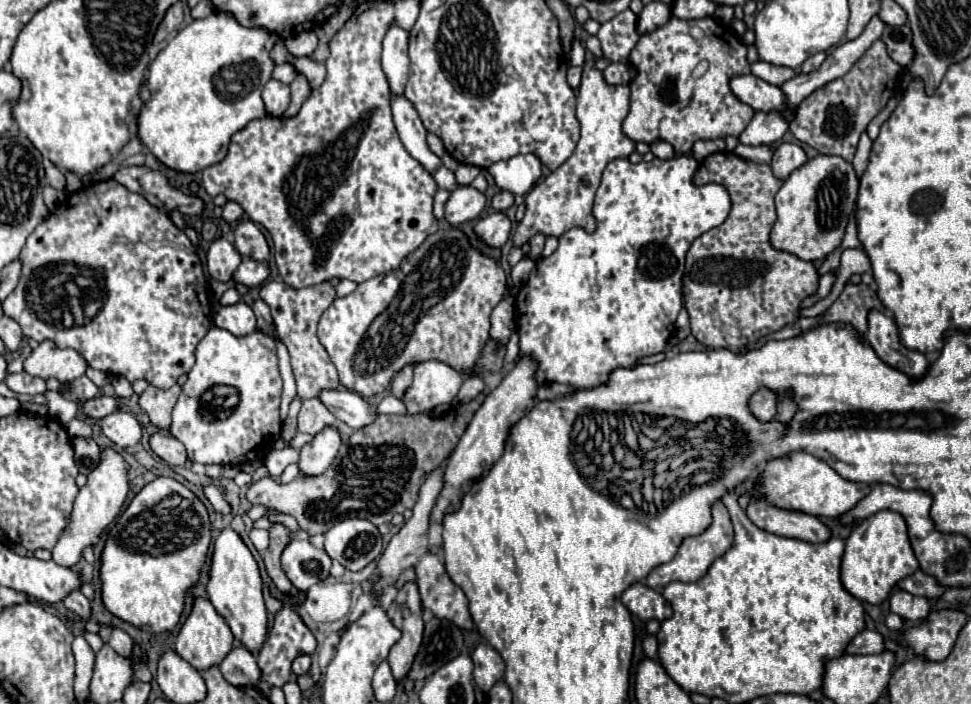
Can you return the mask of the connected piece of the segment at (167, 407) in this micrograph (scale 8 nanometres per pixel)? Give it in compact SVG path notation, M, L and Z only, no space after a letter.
M149 385L141 395L139 395L139 407L149 415L151 423L159 429L169 429L171 427L171 411L173 405L177 403L177 397L181 393L179 385L173 385L171 389L157 389Z

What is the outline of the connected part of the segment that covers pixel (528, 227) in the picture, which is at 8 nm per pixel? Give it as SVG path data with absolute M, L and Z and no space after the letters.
M593 63L583 65L583 79L577 95L577 119L581 125L581 139L573 155L555 169L549 177L539 181L525 197L525 217L519 221L513 233L513 245L521 247L535 233L547 237L561 237L573 227L581 227L587 233L595 231L593 199L601 183L601 173L613 159L627 159L635 151L635 143L623 133L621 125L629 113L629 87L609 87L603 73L593 69Z

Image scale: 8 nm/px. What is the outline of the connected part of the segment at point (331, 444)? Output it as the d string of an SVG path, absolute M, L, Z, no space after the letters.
M325 427L313 437L311 443L301 447L299 467L305 475L321 475L333 463L341 447L341 433L335 427Z

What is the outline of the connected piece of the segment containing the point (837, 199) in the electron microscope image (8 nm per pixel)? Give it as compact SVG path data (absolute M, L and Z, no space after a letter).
M817 155L803 167L793 171L775 195L777 221L771 229L771 243L781 251L789 251L805 261L821 261L831 251L841 247L849 217L855 209L859 195L859 177L853 163L831 157Z

